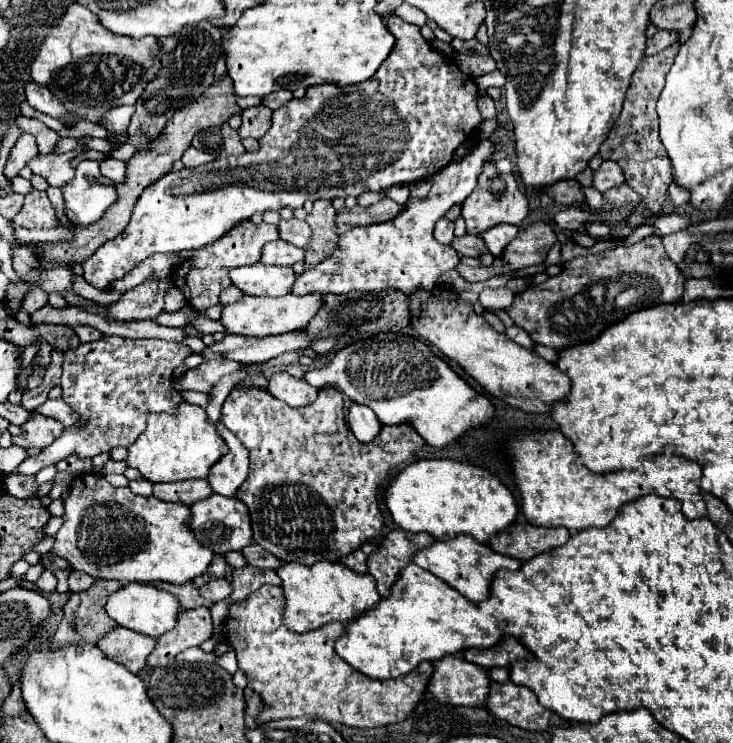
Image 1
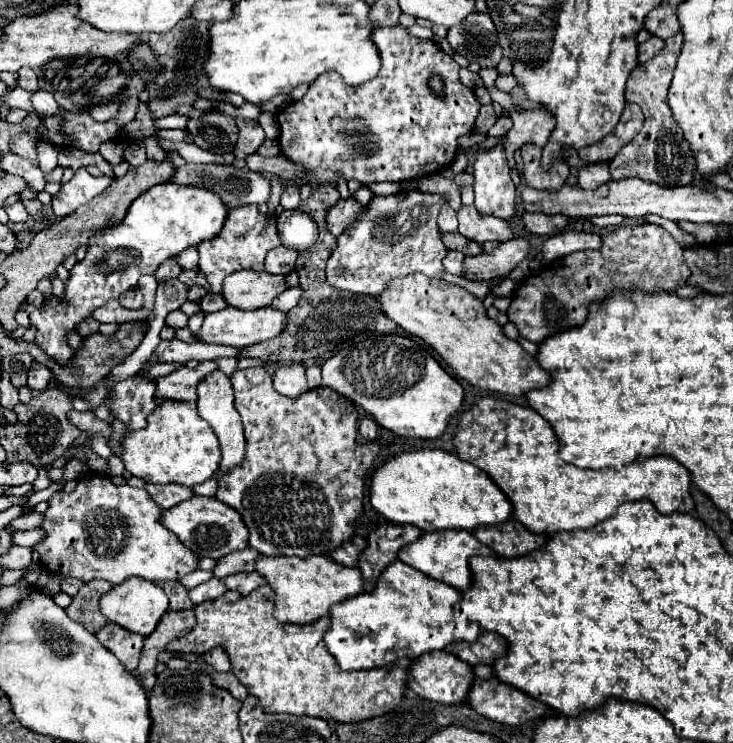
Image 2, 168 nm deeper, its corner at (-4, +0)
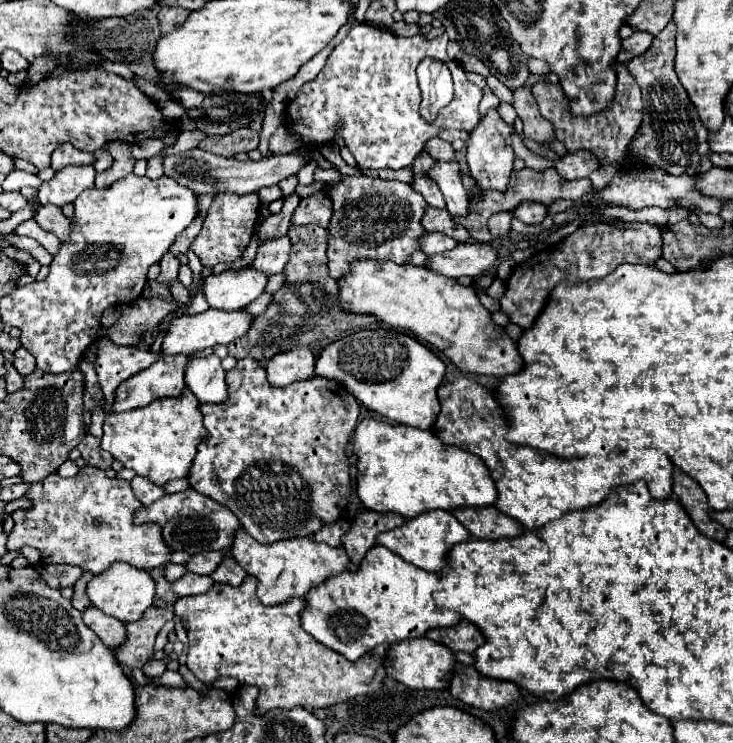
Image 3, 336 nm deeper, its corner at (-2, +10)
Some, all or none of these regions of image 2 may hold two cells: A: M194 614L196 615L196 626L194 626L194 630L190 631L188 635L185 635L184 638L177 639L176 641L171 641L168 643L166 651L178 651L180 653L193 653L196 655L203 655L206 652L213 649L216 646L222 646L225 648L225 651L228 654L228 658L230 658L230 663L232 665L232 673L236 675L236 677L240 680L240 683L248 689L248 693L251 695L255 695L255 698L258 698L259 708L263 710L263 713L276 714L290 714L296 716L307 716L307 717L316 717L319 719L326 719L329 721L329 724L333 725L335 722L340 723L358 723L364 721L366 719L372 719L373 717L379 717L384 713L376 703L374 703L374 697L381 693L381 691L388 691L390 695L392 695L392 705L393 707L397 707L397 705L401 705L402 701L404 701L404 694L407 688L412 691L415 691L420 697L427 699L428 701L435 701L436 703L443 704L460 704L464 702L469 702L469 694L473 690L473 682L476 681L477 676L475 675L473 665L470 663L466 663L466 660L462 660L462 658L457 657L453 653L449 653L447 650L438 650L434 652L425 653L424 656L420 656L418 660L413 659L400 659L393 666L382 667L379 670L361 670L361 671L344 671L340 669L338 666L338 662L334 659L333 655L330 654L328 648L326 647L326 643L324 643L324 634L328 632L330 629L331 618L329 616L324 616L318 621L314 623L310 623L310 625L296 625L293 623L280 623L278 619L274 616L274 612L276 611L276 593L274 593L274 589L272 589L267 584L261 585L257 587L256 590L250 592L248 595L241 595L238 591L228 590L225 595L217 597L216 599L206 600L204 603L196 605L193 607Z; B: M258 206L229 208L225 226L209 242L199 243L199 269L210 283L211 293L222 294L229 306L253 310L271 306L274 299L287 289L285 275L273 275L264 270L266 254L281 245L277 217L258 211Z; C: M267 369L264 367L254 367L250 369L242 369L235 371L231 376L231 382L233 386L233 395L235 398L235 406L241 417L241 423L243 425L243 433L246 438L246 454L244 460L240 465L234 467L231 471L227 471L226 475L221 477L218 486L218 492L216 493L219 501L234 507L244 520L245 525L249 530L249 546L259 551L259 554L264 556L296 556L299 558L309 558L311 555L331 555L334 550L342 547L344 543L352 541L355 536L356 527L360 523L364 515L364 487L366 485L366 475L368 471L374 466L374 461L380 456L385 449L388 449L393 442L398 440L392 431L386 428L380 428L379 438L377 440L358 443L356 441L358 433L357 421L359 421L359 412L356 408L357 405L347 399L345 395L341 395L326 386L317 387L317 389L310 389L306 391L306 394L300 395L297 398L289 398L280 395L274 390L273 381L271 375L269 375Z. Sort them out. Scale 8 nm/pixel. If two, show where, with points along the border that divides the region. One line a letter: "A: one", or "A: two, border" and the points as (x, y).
A: two, border (413, 660), (409, 667), (407, 687)
B: two, border (262, 270), (240, 269), (228, 274), (223, 279), (221, 293)
C: one

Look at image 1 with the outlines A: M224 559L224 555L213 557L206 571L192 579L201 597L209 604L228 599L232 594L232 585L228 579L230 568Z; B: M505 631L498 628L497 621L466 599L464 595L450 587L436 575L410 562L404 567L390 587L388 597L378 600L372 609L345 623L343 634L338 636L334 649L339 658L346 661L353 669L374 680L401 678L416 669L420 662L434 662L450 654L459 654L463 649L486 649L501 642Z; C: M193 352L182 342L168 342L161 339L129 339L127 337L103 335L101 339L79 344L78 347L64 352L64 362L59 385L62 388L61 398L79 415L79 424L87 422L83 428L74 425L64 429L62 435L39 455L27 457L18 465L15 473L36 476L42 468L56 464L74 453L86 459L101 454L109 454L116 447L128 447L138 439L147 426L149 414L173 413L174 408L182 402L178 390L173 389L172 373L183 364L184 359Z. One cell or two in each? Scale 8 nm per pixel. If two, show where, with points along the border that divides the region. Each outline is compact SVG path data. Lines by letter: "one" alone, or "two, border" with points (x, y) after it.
A: two, border (227, 578), (222, 577), (206, 582), (198, 588)
B: one
C: one

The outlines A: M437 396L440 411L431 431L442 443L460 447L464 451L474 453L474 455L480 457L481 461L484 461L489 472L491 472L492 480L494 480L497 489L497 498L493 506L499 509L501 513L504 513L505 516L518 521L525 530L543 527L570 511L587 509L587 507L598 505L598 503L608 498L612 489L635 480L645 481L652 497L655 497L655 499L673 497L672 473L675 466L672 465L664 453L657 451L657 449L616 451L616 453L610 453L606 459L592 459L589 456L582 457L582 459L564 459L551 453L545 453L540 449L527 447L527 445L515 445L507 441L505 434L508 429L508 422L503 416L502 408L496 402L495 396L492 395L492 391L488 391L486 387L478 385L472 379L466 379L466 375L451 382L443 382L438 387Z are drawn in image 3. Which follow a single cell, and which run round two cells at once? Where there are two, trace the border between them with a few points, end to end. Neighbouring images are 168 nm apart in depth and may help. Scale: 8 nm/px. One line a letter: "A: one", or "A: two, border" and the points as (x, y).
A: one

